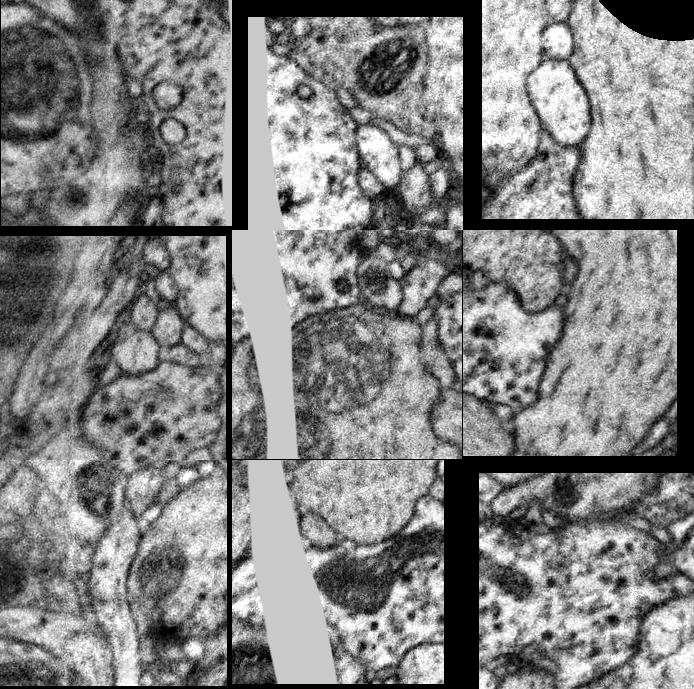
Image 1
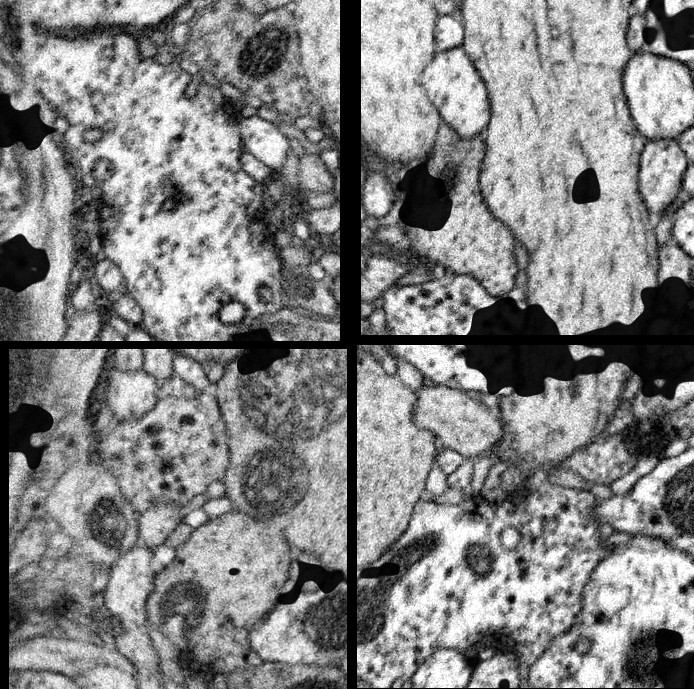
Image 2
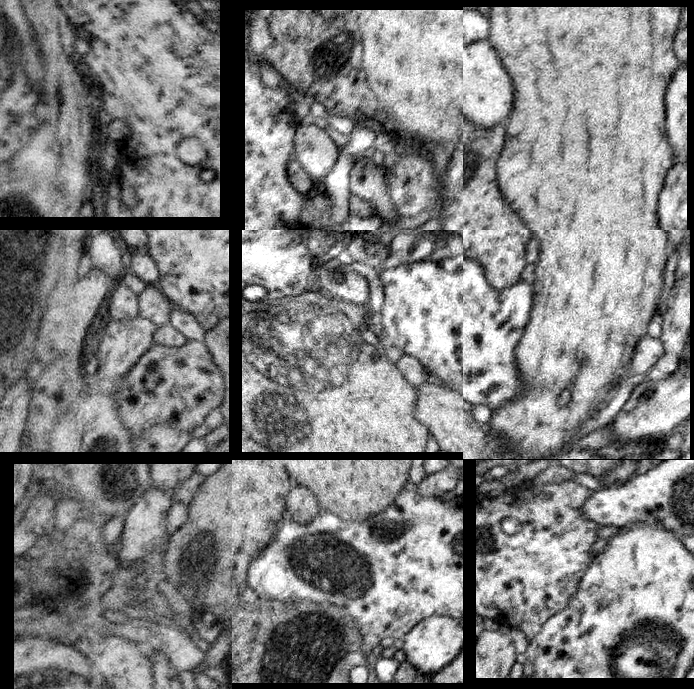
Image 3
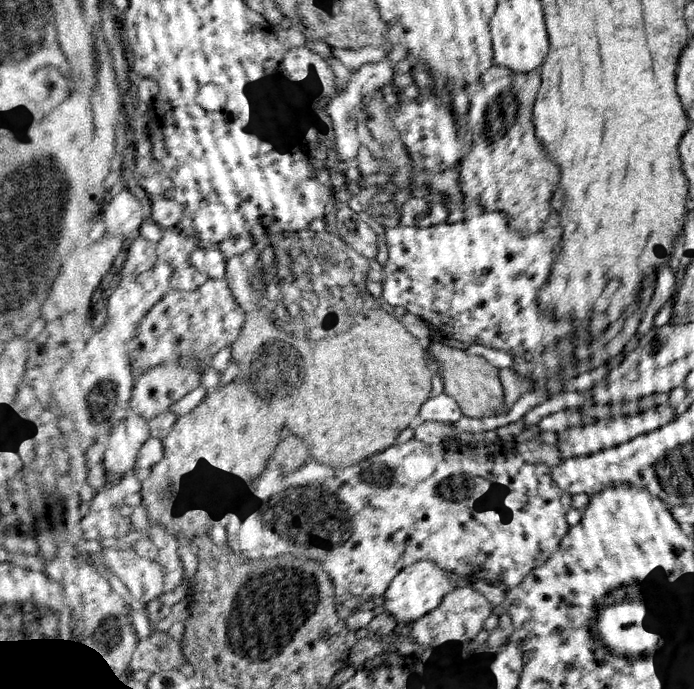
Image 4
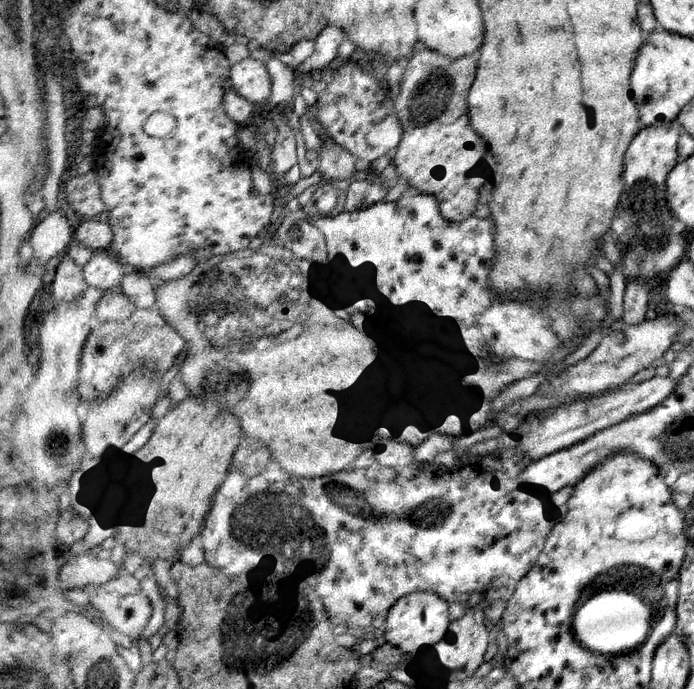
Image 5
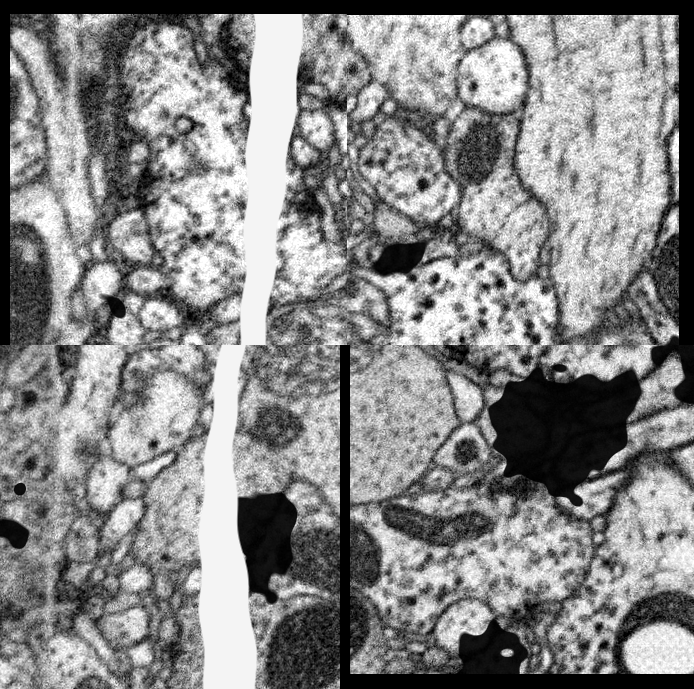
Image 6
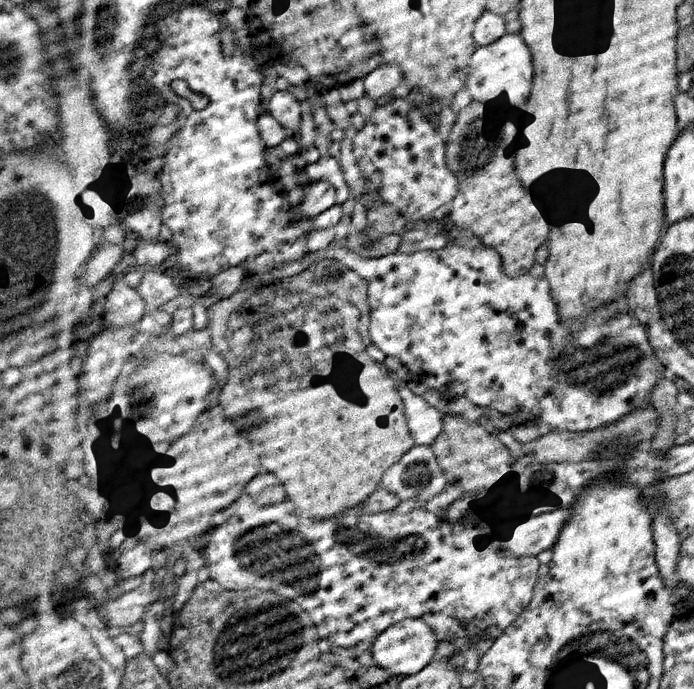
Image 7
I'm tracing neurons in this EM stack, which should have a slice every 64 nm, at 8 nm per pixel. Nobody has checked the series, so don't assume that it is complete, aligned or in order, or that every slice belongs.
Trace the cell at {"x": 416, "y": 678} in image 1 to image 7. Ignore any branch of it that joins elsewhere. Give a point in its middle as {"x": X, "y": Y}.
{"x": 406, "y": 649}

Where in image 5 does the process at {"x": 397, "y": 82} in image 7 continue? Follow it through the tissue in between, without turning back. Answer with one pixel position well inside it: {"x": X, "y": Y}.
{"x": 326, "y": 51}

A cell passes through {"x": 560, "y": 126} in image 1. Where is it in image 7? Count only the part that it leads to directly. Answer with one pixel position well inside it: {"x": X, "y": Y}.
{"x": 501, "y": 74}

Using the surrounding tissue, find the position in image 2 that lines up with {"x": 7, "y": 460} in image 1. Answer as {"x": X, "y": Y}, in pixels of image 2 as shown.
{"x": 19, "y": 509}

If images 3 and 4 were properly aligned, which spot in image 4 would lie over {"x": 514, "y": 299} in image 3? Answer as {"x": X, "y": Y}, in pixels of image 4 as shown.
{"x": 537, "y": 248}

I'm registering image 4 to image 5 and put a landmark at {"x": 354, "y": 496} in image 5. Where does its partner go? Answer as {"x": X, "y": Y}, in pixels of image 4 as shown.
{"x": 382, "y": 473}

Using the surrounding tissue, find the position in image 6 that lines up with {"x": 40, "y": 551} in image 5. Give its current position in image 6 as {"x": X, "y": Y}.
{"x": 44, "y": 564}

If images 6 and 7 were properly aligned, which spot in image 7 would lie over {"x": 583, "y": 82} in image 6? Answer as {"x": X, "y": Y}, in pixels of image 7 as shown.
{"x": 582, "y": 87}

